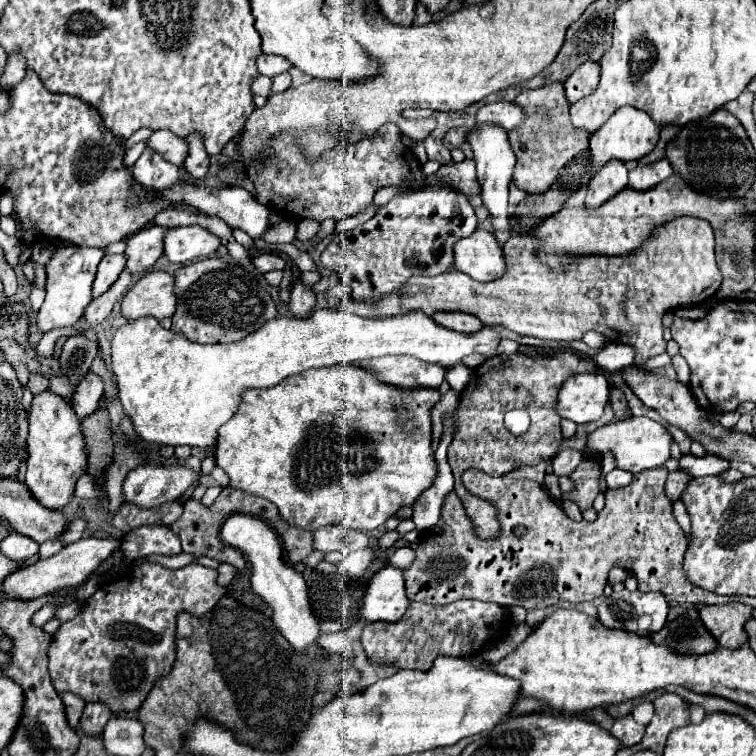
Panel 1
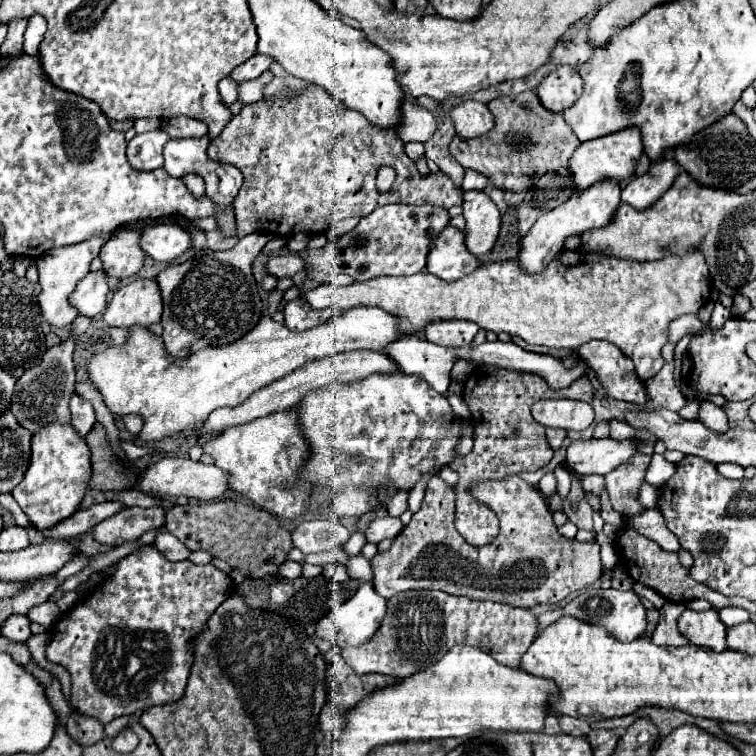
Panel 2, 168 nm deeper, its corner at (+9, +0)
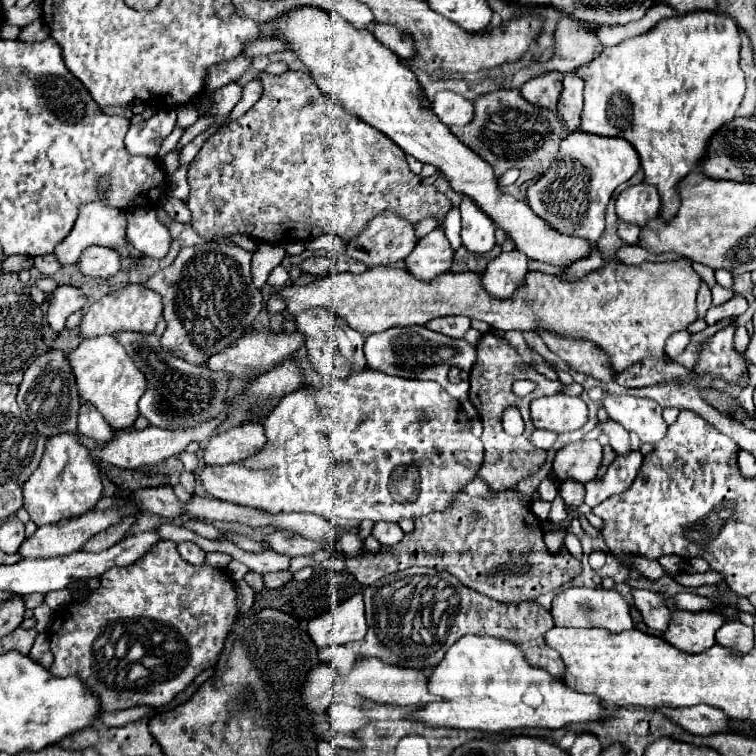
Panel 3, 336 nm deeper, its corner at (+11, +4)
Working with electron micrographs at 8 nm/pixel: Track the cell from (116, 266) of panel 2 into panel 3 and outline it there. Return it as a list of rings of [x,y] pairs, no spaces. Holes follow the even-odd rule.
[[[89,246],[85,248],[85,252],[81,254],[81,260],[77,262],[77,268],[83,276],[115,276],[121,268],[121,256],[117,250],[113,248],[105,248],[105,246]]]

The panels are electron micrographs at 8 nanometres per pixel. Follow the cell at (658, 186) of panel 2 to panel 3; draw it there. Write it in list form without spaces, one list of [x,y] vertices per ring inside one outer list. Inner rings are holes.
[[[637,184],[637,186],[629,186],[619,194],[615,202],[615,212],[617,218],[621,218],[623,222],[637,224],[643,228],[649,220],[657,218],[659,204],[661,200],[653,186]]]

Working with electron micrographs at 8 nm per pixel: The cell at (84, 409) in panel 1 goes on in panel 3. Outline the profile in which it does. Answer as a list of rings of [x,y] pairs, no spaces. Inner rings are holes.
[[[81,404],[79,428],[77,430],[81,434],[97,440],[97,442],[107,442],[113,436],[113,430],[109,428],[109,422],[91,404]]]

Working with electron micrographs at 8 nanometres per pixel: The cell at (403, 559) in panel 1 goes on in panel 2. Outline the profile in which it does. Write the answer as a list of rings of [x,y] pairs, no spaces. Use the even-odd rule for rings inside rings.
[[[353,556],[347,564],[347,570],[351,574],[351,578],[357,578],[361,582],[369,582],[371,580],[371,560],[367,560],[365,556]]]

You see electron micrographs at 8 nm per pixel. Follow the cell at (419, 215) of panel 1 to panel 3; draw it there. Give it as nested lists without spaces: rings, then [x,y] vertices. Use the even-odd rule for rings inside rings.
[[[393,212],[375,216],[355,240],[347,242],[347,254],[365,266],[389,266],[403,262],[415,246],[415,228]]]

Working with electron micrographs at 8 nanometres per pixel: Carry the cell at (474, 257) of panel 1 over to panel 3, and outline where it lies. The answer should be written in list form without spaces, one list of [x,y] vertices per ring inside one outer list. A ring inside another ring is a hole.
[[[441,228],[421,238],[413,248],[413,252],[405,258],[405,268],[409,270],[409,274],[425,282],[433,280],[443,272],[449,272],[451,264],[453,264],[453,250]]]

